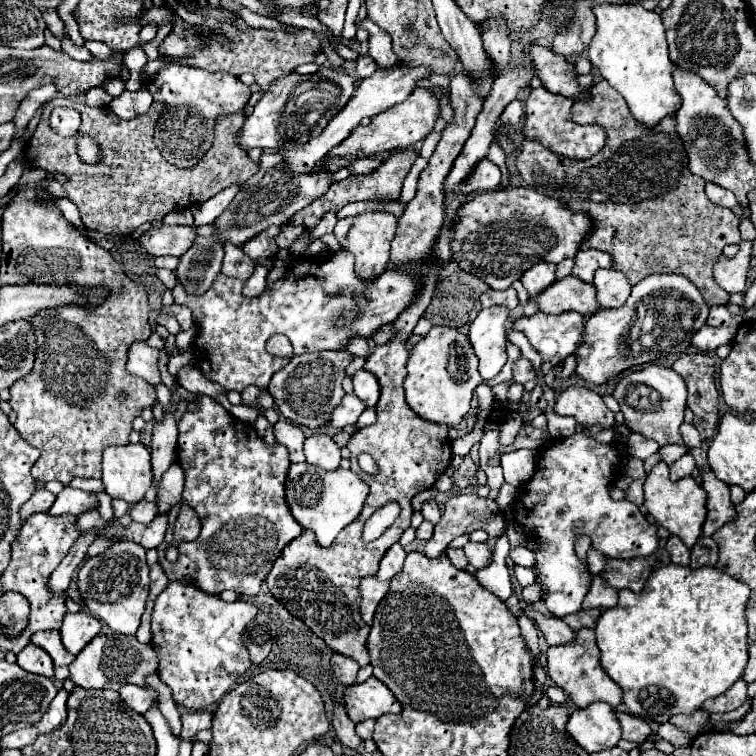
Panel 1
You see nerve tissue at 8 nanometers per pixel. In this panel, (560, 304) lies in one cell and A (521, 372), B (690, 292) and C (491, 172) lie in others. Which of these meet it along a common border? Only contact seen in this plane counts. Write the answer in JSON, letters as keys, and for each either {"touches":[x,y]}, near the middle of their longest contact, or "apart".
{"A":"apart","B":{"touches":[594,312]},"C":"apart"}

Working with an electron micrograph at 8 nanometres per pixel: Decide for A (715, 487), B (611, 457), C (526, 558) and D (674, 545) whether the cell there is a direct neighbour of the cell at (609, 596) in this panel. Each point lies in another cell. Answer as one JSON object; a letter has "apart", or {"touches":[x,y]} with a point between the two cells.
{"A":"apart","B":{"touches":[586,592]},"C":"apart","D":"apart"}

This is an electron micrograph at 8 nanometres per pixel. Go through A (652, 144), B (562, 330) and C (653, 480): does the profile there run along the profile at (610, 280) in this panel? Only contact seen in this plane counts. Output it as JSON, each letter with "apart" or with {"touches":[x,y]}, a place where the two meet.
{"A":{"touches":[624,274]},"B":"apart","C":"apart"}

